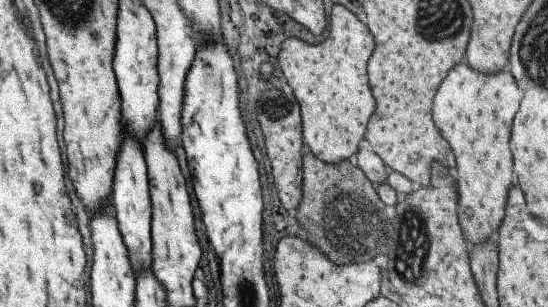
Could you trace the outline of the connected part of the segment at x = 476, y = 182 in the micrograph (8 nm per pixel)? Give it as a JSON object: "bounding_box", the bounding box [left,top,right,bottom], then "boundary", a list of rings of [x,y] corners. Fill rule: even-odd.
{"bounding_box":[431,65,521,244],"boundary":[[[455,65],[439,83],[431,101],[431,117],[441,137],[449,143],[455,163],[455,182],[459,225],[464,239],[471,244],[489,241],[489,235],[498,230],[504,216],[505,197],[511,185],[511,153],[509,153],[509,127],[517,111],[521,91],[513,77],[505,71],[483,75],[467,65]],[[469,115],[471,115],[471,147],[469,147]]]}

